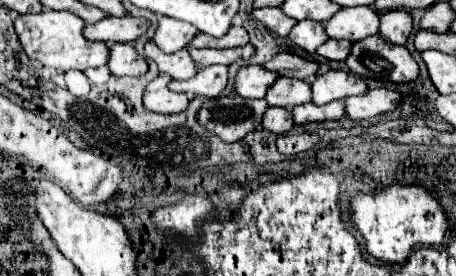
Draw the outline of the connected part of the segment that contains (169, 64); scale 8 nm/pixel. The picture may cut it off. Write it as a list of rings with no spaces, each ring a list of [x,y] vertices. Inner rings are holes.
[[[146,43],[144,45],[144,53],[146,53],[146,59],[152,59],[156,61],[158,65],[158,71],[164,73],[164,75],[170,75],[172,79],[190,79],[196,75],[196,65],[194,61],[190,59],[188,51],[186,49],[180,49],[176,53],[162,53],[154,43]]]

